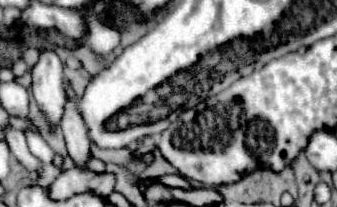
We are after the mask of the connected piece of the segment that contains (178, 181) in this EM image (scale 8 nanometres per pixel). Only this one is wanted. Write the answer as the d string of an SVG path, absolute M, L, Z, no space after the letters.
M179 174L165 175L163 177L158 177L157 180L169 187L191 190L190 182Z

